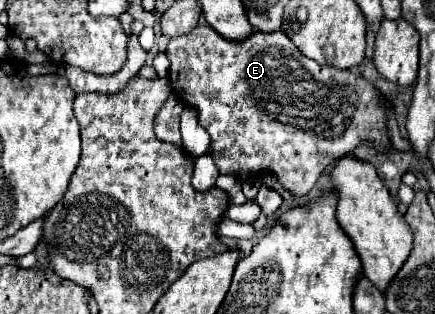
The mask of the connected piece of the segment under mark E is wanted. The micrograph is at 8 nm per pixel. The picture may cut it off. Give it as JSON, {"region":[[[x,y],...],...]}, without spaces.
{"region":[[[196,26],[190,34],[170,40],[166,56],[170,58],[170,74],[168,76],[170,76],[170,82],[172,82],[174,90],[178,92],[178,96],[186,104],[196,108],[200,126],[210,134],[212,158],[214,158],[220,174],[230,174],[230,176],[236,176],[238,180],[244,182],[244,180],[256,178],[260,172],[270,172],[294,196],[306,196],[312,190],[312,186],[316,184],[318,176],[326,170],[326,166],[332,164],[336,158],[342,158],[344,154],[352,152],[362,140],[366,140],[366,136],[370,136],[370,142],[378,144],[378,148],[384,148],[390,142],[388,132],[386,132],[386,118],[384,118],[382,106],[378,102],[380,92],[366,78],[362,78],[360,74],[356,74],[352,70],[338,70],[338,68],[332,68],[332,66],[322,66],[322,64],[302,56],[302,52],[298,52],[298,48],[294,48],[292,40],[284,32],[252,32],[244,40],[228,40],[228,38],[220,36],[212,26]]]}

